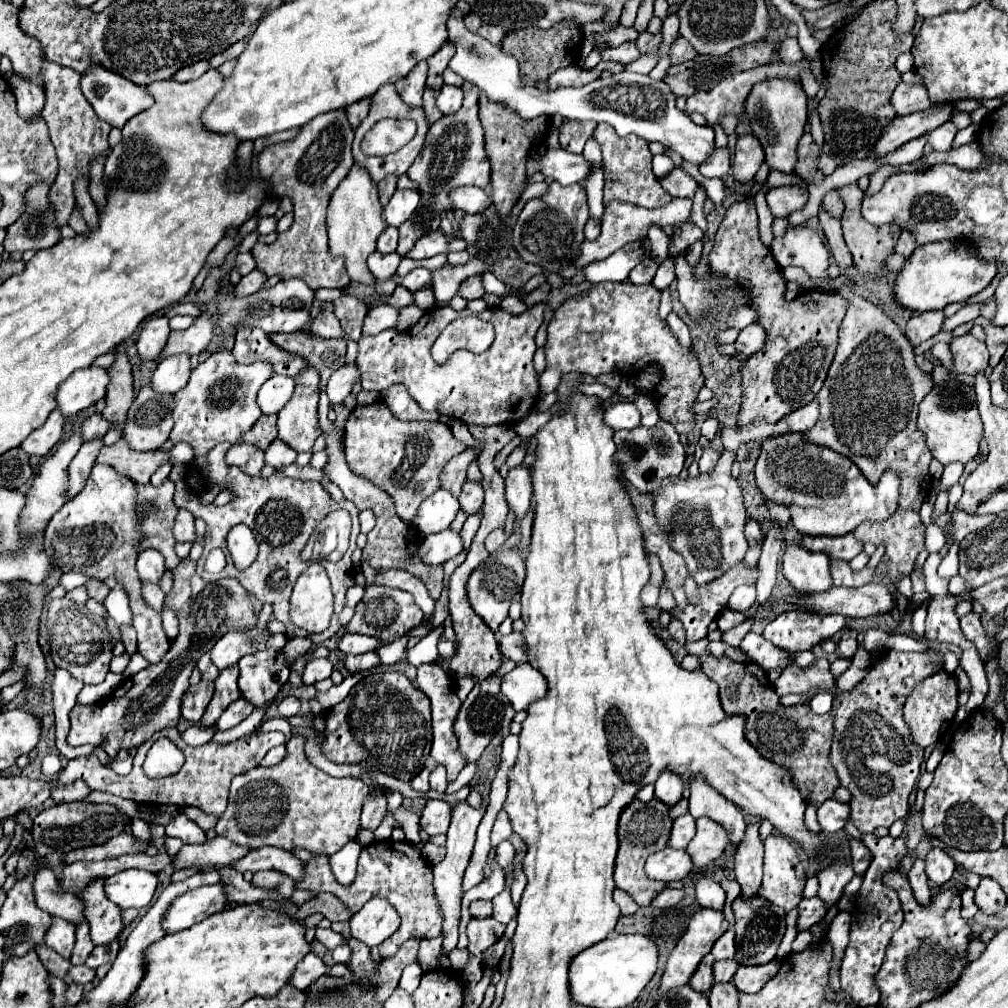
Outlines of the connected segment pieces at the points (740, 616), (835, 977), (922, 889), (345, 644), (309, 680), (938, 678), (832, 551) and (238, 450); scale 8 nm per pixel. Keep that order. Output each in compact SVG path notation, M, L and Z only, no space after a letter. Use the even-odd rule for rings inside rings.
M725 607L719 615L717 615L717 625L721 631L731 631L735 627L739 627L743 621L745 621L745 613L739 613L739 611L733 611L729 607Z
M839 911L835 915L835 919L831 921L827 939L833 945L833 965L831 965L831 981L829 985L833 987L833 991L841 991L841 983L839 983L839 967L841 967L841 959L845 953L845 947L849 943L849 929L851 929L851 913L847 911Z
M921 857L915 859L911 871L909 871L909 883L911 883L911 889L913 889L913 895L915 899L921 903L921 905L927 905L929 899L931 899L931 889L929 889L929 883L927 883L927 875L925 875L925 863Z
M345 633L339 641L339 651L343 653L367 653L367 651L375 651L379 645L379 639L375 637L367 637L367 635L353 635L353 633Z
M311 659L307 661L305 665L305 671L303 671L303 683L305 685L313 685L315 681L323 681L327 677L331 677L331 671L333 671L333 663L329 659Z
M939 671L931 677L923 679L921 683L917 683L917 687L913 687L913 691L907 697L905 707L903 707L903 719L909 725L911 735L913 735L917 745L929 747L941 739L941 735L947 731L947 727L951 725L951 721L955 717L957 695L959 695L957 679L945 671Z
M853 533L843 535L843 537L801 537L801 545L809 551L823 551L829 557L841 559L841 561L851 561L857 553L861 553L863 545L855 541Z
M237 443L237 445L231 445L231 449L225 455L225 461L229 465L237 465L249 475L259 475L263 467L263 451L251 443Z

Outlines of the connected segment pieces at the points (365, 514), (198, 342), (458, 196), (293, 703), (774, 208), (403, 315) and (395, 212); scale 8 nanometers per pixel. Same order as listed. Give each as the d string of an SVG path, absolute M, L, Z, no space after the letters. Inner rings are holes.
M365 509L359 513L359 523L361 523L361 533L367 535L375 527L375 515L369 509Z
M199 315L193 325L185 331L171 331L169 343L165 347L165 355L175 355L175 353L201 353L205 347L209 347L213 339L213 329L215 323L207 315Z
M457 187L449 191L449 199L453 203L453 209L463 209L465 213L485 211L493 203L491 195L487 195L481 187Z
M287 695L281 703L279 703L279 715L281 717L293 717L299 713L299 707L301 707L301 701L295 697L295 695Z
M775 187L767 191L765 199L773 217L787 217L807 203L807 191L801 187Z
M415 304L399 309L399 319L395 327L396 330L405 331L412 327L424 315L424 311Z
M397 189L391 197L391 201L383 207L383 219L389 225L399 227L401 223L405 223L411 217L411 213L415 211L417 205L419 205L417 189Z

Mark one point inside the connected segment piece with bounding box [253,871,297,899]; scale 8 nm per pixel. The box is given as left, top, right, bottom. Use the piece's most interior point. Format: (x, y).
(274, 879)

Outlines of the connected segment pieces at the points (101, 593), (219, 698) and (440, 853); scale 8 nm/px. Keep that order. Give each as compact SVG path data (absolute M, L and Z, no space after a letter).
M90 579L85 587L87 589L90 598L96 599L98 602L103 602L107 595L109 594L109 588L97 579Z
M233 665L229 669L223 669L219 673L219 677L215 679L215 695L213 695L209 707L205 709L205 715L201 717L203 727L215 725L215 721L225 711L225 707L229 707L229 703L233 703L235 699L241 697L239 687L237 687L237 677L239 677L237 665Z
M425 843L423 849L421 849L421 853L423 853L423 857L425 857L431 865L435 865L435 863L439 863L439 861L445 857L445 847L435 845L435 843Z

